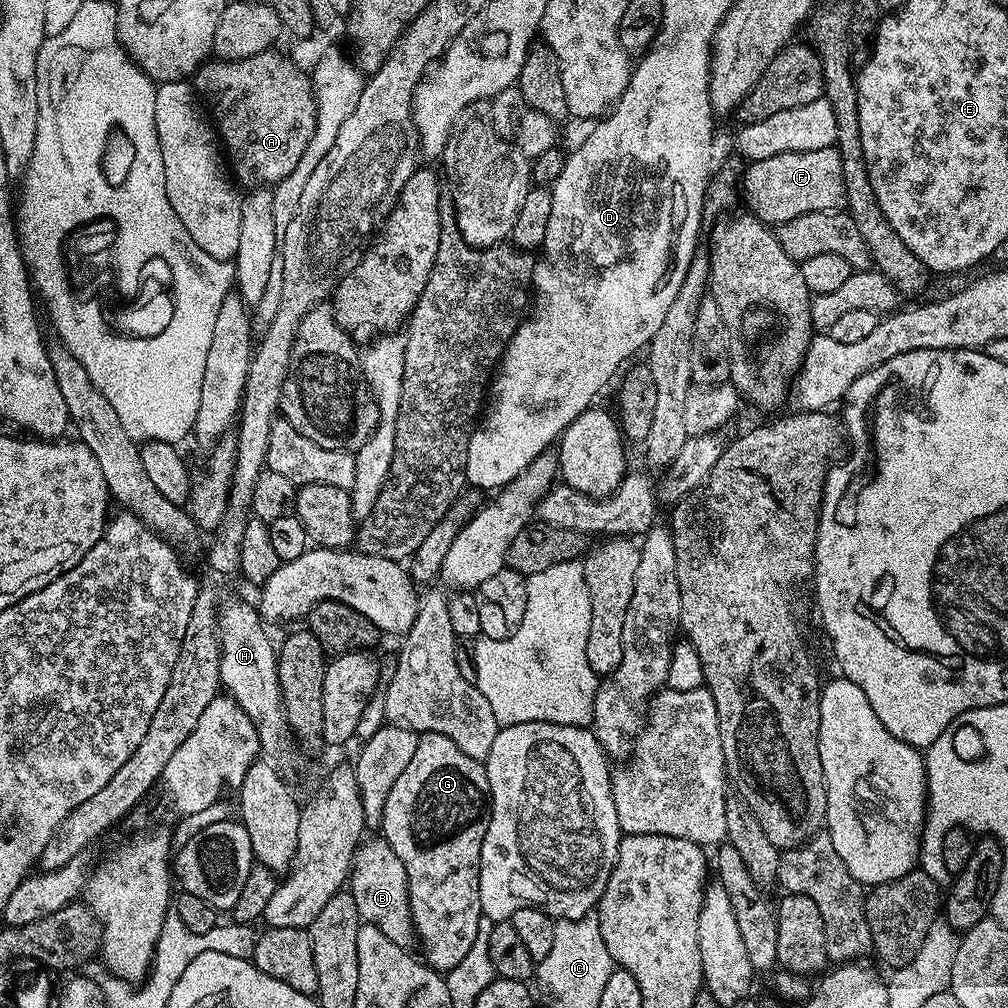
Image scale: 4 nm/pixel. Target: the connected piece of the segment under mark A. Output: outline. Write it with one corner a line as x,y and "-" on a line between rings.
269,50
254,54
254,58
241,60
212,58
201,64
194,73
197,97
210,109
231,175
241,185
279,185
280,181
291,174
294,166
298,166
298,158
302,158
302,150
306,150
306,142
310,142
314,134
316,93
312,91
311,75
307,71
303,72
290,57
276,51

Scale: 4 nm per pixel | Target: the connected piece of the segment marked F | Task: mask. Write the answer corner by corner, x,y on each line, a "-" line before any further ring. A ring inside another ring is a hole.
836,147
774,154
774,158
751,161
742,172
742,200
748,203
747,211
763,224
779,226
807,212
836,212
845,207
842,186
842,158

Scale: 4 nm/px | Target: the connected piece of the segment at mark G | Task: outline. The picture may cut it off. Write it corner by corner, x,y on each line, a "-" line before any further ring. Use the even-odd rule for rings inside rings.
437,732
420,736
418,750
386,794
386,806
380,819
382,839
387,842
402,866
406,866
408,901
415,939
424,947
423,959
435,972
447,974
474,946
474,938
480,933
480,855
482,838
486,838
486,826
490,822
490,782
483,763
465,754
458,745

